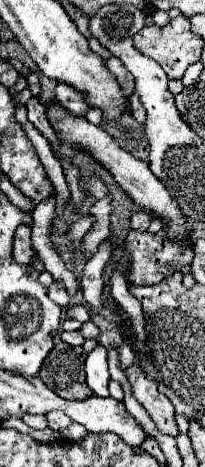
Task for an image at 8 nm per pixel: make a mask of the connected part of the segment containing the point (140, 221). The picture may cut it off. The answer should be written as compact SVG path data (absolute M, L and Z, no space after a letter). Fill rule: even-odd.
M136 210L132 216L130 216L130 226L134 230L148 230L148 224L150 224L150 214L146 210Z

